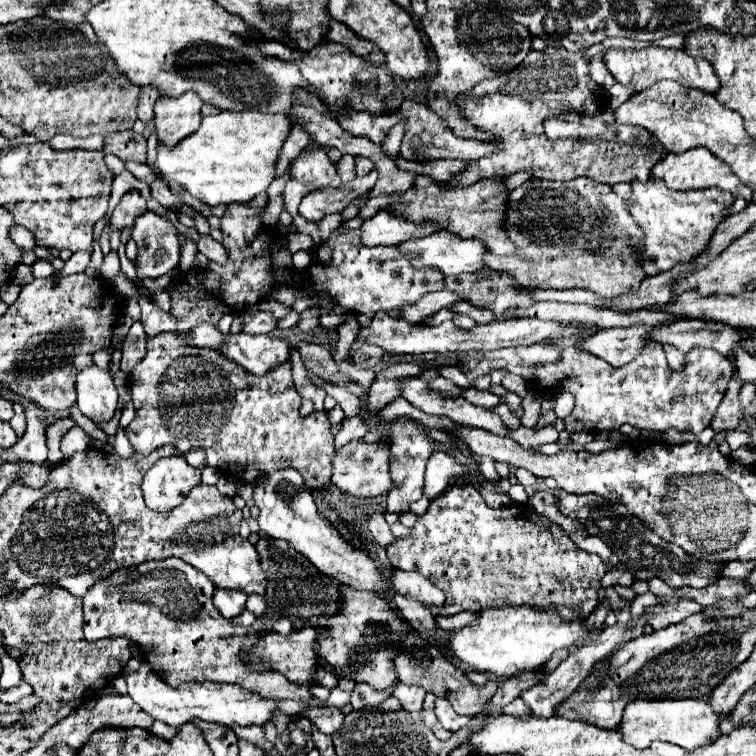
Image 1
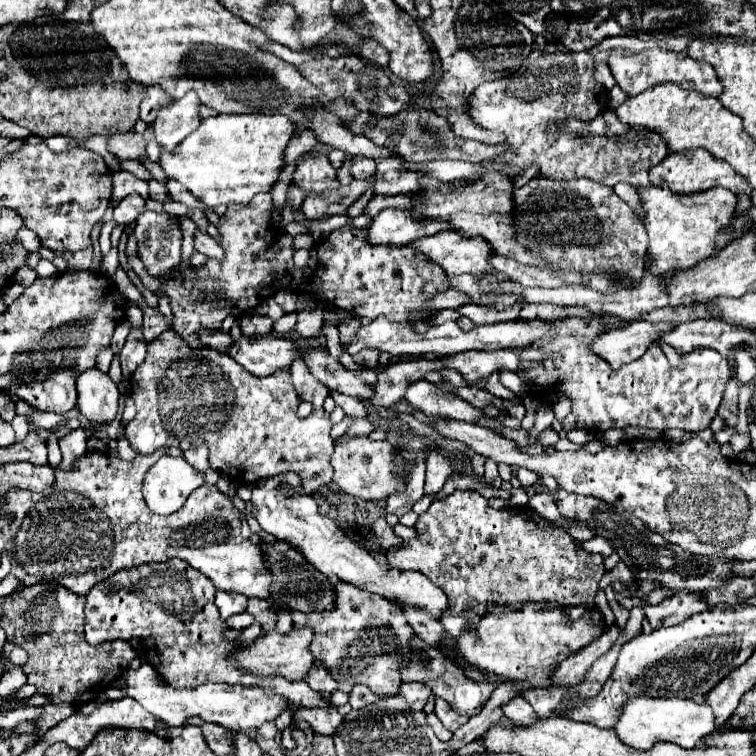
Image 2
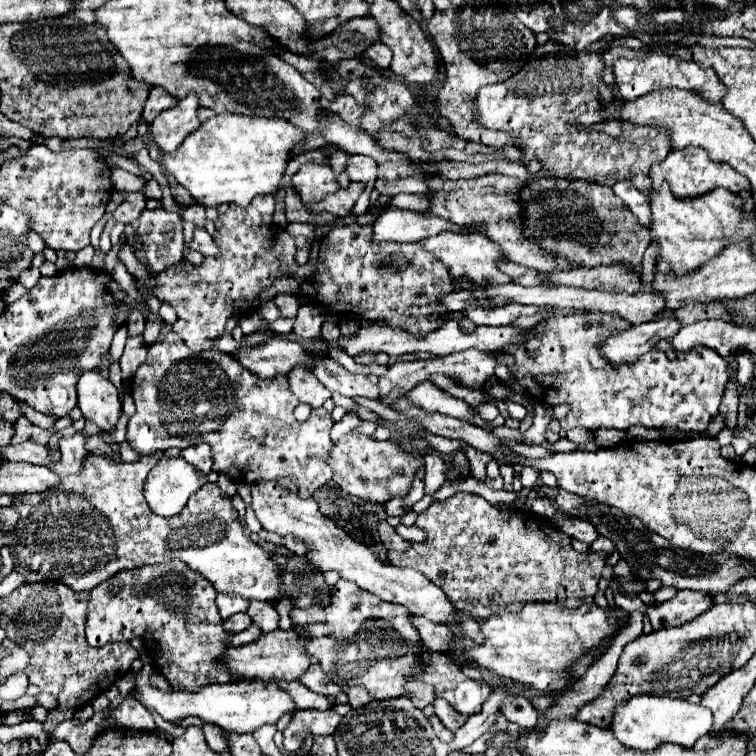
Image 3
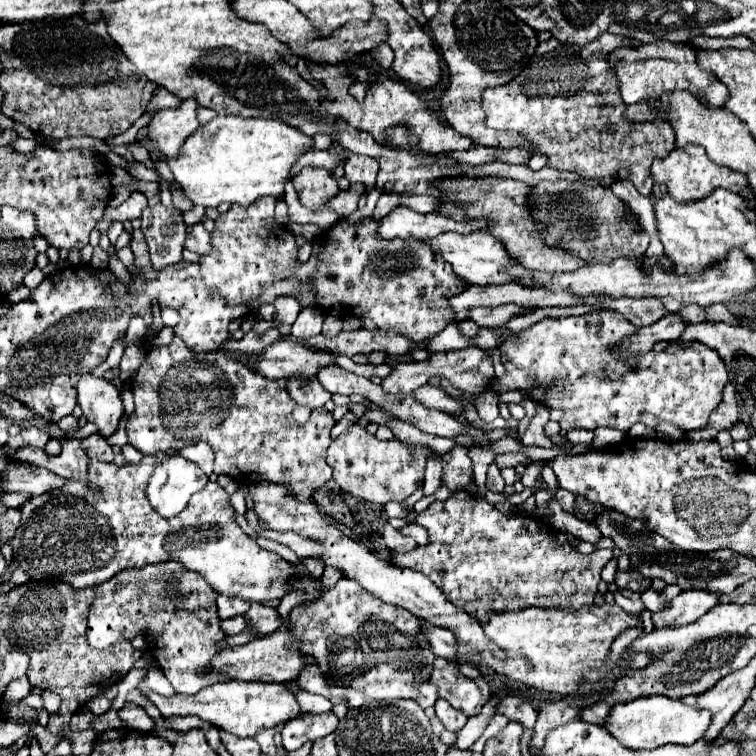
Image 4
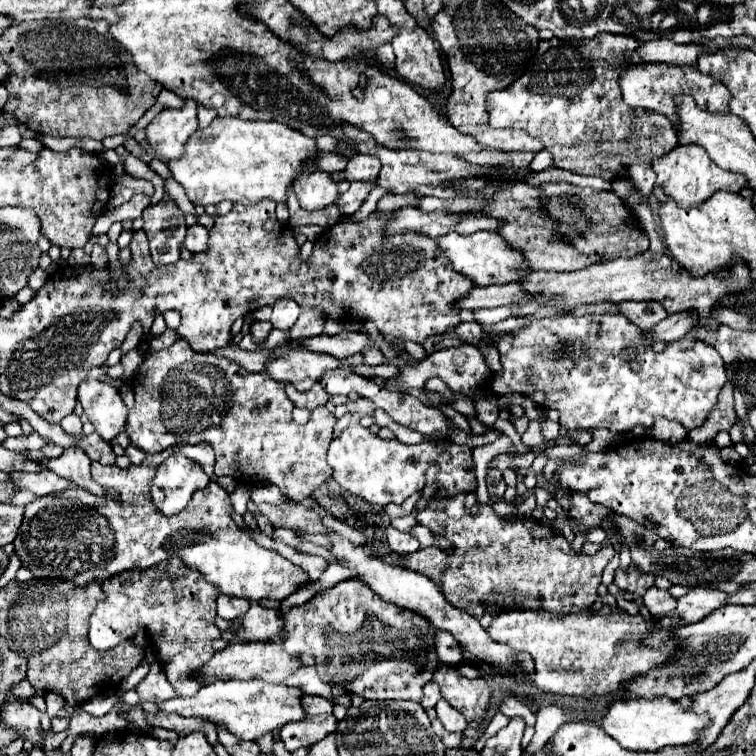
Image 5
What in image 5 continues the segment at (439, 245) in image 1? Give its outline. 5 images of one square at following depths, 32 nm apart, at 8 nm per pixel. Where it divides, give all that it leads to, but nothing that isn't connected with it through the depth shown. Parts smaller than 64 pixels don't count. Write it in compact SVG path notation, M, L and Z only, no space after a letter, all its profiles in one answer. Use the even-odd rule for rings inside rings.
M456 232L438 238L440 248L448 254L454 270L468 276L476 286L490 286L490 284L510 284L524 278L530 272L530 266L524 254L512 248L500 234L496 232L474 232L470 236L460 236Z

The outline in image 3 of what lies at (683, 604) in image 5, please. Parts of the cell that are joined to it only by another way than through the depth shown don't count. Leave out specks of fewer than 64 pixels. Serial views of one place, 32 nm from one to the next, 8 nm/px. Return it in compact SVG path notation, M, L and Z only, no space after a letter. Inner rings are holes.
M680 590L672 600L662 602L662 606L646 608L650 622L654 628L668 628L668 626L680 626L684 622L694 620L710 610L714 604L710 594L704 592L692 592L692 590Z

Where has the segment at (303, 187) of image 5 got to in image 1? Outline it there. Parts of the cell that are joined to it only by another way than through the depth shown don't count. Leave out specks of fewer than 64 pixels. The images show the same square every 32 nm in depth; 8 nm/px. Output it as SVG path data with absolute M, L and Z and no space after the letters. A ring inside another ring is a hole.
M306 150L292 162L292 178L314 186L314 190L338 188L340 178L324 150Z

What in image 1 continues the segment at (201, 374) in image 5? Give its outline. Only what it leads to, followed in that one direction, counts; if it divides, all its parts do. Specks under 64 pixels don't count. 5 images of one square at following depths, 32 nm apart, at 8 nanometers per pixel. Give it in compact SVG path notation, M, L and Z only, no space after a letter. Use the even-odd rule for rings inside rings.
M164 332L164 334L158 334L154 338L148 338L148 352L144 356L142 362L138 362L130 374L130 388L132 388L132 400L134 400L134 406L136 406L136 418L128 424L128 440L132 444L132 448L140 454L150 454L152 450L160 448L160 446L174 446L178 448L182 454L192 450L192 448L204 448L206 450L206 460L208 460L208 466L212 468L218 468L220 472L226 472L226 474L232 474L232 476L238 476L242 478L244 482L254 482L258 476L268 476L272 472L278 472L278 470L284 470L284 468L294 468L302 474L304 478L304 486L308 490L316 490L316 488L322 488L324 484L330 482L330 476L332 476L332 458L334 458L334 438L330 436L330 420L328 420L328 414L326 411L312 412L307 417L302 417L298 414L298 408L300 408L300 394L296 392L294 388L294 382L292 382L292 366L290 364L282 364L274 370L270 370L268 374L264 376L254 376L250 372L246 372L242 366L238 366L236 362L232 362L230 358L226 356L218 356L216 360L216 350L212 348L194 348L194 346L188 346L188 344L182 344L180 338L172 332ZM166 382L184 382L184 406L168 406L164 410L164 404L160 402L164 398L164 384Z

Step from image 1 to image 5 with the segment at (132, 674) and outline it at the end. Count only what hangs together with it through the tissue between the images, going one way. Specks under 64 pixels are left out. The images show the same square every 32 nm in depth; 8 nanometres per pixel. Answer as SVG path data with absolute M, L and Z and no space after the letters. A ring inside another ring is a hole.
M226 680L226 682L212 682L202 686L200 692L192 698L174 698L160 704L164 712L176 712L180 716L198 716L210 722L224 724L232 734L244 740L258 740L266 732L278 730L288 722L298 722L306 718L304 706L300 698L304 696L300 686L286 686L286 684L268 684L268 682L240 682L240 680Z

